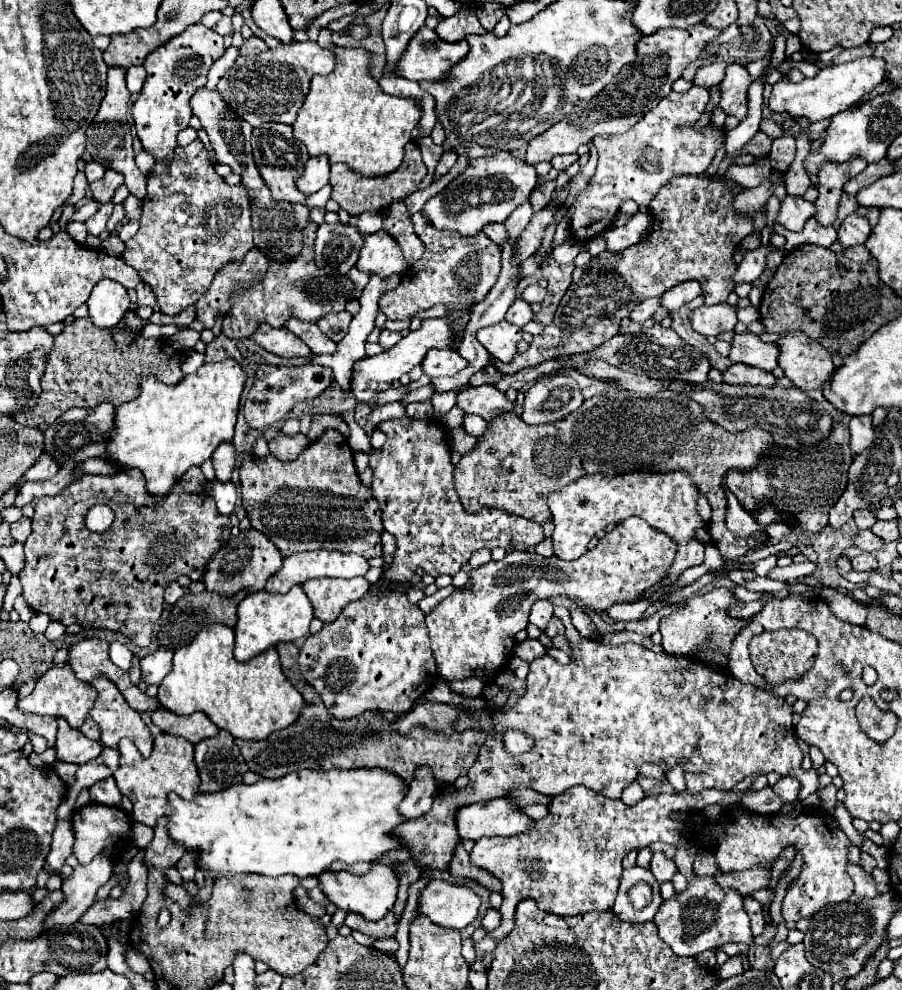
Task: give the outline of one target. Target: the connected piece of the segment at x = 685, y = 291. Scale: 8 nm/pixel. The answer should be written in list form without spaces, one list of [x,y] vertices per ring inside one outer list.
[[[688,280],[688,282],[678,284],[676,288],[664,292],[664,294],[662,294],[662,306],[664,306],[668,312],[676,312],[680,306],[688,304],[690,300],[694,300],[694,298],[700,296],[700,294],[702,294],[700,282]]]

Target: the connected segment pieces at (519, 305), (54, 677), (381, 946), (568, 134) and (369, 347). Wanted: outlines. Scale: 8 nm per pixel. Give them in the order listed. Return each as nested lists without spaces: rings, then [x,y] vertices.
[[[516,298],[516,302],[510,306],[510,310],[506,314],[506,320],[510,324],[524,326],[524,324],[528,324],[532,320],[532,316],[534,316],[534,312],[532,312],[530,304],[526,300],[522,300],[522,298]]]
[[[56,664],[50,670],[46,670],[40,680],[36,682],[36,688],[30,696],[18,700],[18,708],[22,712],[32,712],[32,714],[50,714],[50,716],[62,716],[68,720],[68,724],[72,728],[80,728],[82,722],[86,720],[92,704],[96,700],[96,690],[92,688],[90,682],[82,682],[76,680],[72,666],[64,664]]]
[[[395,938],[376,940],[374,944],[371,944],[369,947],[382,952],[392,952],[395,953],[398,950],[399,943]]]
[[[700,22],[694,24],[692,28],[680,30],[680,28],[664,28],[654,32],[652,36],[644,36],[638,42],[638,58],[634,64],[626,66],[616,84],[608,84],[598,96],[594,96],[588,102],[580,102],[570,118],[560,120],[554,124],[550,130],[538,134],[536,138],[530,140],[528,152],[526,152],[526,162],[528,164],[538,164],[538,162],[548,162],[556,154],[572,154],[578,150],[578,146],[590,142],[598,134],[624,134],[628,128],[632,128],[648,110],[652,110],[668,92],[672,92],[674,80],[680,78],[682,70],[694,62],[704,46],[718,38],[722,32],[716,32],[714,28],[708,28],[708,24]]]
[[[374,328],[374,330],[370,332],[368,340],[366,340],[366,354],[368,354],[368,356],[374,356],[374,354],[380,354],[380,352],[382,352],[382,348],[380,348],[380,344],[378,344],[378,328]]]

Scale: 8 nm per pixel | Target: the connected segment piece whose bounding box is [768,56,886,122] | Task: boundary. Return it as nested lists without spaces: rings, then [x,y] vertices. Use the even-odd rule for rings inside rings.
[[[864,56],[846,64],[832,64],[820,70],[816,78],[804,78],[794,84],[790,80],[780,80],[774,84],[768,106],[772,112],[788,112],[792,118],[806,116],[810,122],[832,118],[834,114],[858,104],[868,92],[886,80],[886,64],[874,56]]]

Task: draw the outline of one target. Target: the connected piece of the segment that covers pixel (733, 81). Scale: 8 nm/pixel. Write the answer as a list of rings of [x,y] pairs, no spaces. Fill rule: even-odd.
[[[732,64],[726,70],[724,80],[720,82],[722,90],[722,104],[720,108],[726,114],[744,120],[748,116],[748,88],[752,86],[752,76],[742,64]]]

